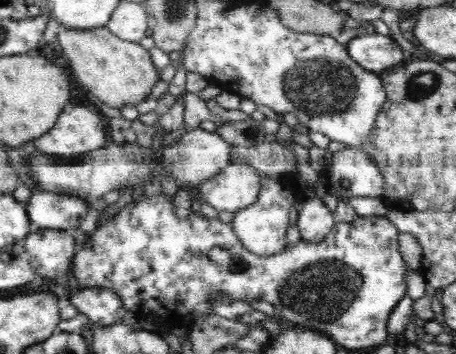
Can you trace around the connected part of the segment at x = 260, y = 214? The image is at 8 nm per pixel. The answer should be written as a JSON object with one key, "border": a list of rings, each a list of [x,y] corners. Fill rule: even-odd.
{"border":[[[261,177],[262,189],[254,204],[234,212],[233,229],[241,244],[257,256],[276,255],[287,246],[287,229],[289,229],[289,217],[293,209],[295,192],[293,188],[281,179]]]}

